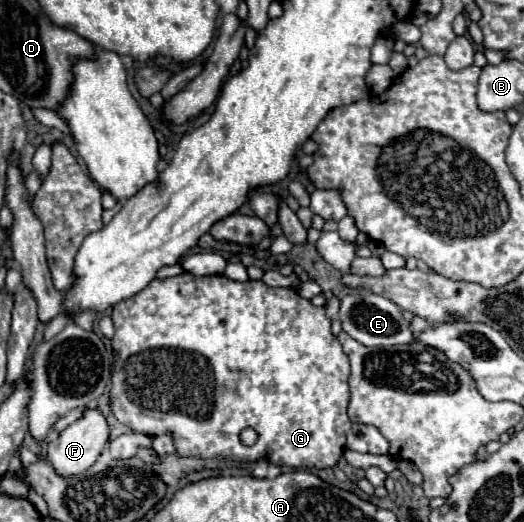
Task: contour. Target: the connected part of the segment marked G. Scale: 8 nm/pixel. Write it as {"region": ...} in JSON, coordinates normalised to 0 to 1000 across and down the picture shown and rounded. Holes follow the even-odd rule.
{"region":[[[347,521],[328,533],[302,536],[294,533],[271,559],[260,567],[225,579],[214,590],[214,617],[221,628],[221,640],[214,648],[218,667],[218,713],[237,716],[237,732],[218,739],[210,751],[210,778],[225,808],[240,812],[256,828],[279,828],[279,831],[317,831],[324,828],[336,851],[336,866],[344,874],[385,874],[385,877],[435,877],[435,881],[466,881],[481,885],[492,877],[515,877],[523,889],[553,893],[553,897],[630,897],[641,893],[656,866],[660,851],[660,828],[668,824],[672,808],[660,793],[664,782],[664,682],[653,670],[653,659],[645,648],[630,636],[630,613],[618,602],[618,590],[603,590],[592,575],[569,567],[557,552],[519,552],[504,544],[500,536],[473,536],[473,540],[450,540],[431,533],[427,525],[408,529],[370,529],[363,521]],[[466,820],[485,820],[492,828],[492,847],[485,854],[466,854],[458,847],[458,828]]]}

